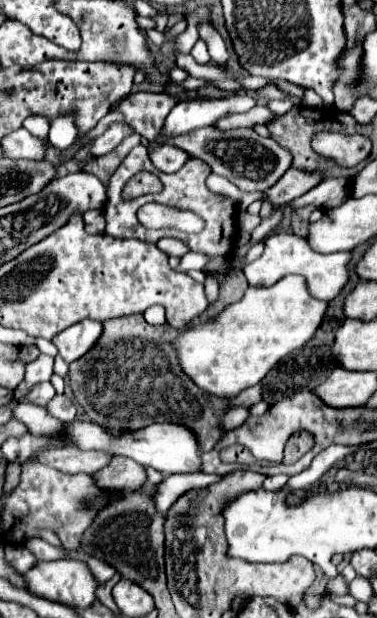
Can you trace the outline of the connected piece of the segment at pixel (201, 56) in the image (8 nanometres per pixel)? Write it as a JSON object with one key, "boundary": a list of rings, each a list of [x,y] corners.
{"boundary":[[[197,40],[197,44],[193,46],[193,50],[191,50],[191,56],[195,58],[195,62],[199,62],[199,64],[213,64],[213,60],[211,60],[211,56],[209,56],[209,52],[207,52],[207,44],[205,44],[205,40]]]}

